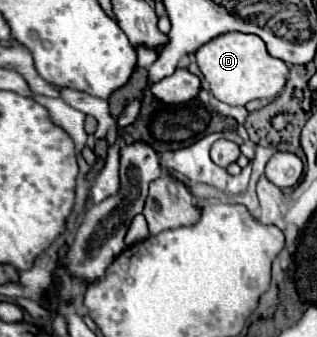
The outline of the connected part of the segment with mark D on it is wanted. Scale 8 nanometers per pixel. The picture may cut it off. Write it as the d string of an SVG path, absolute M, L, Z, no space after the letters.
M228 33L212 39L212 43L206 43L198 49L196 61L200 67L200 73L210 85L210 93L228 105L246 105L248 101L262 99L262 101L274 101L280 91L286 85L288 77L288 65L280 59L274 59L268 55L264 41L256 35L244 35L244 33Z

